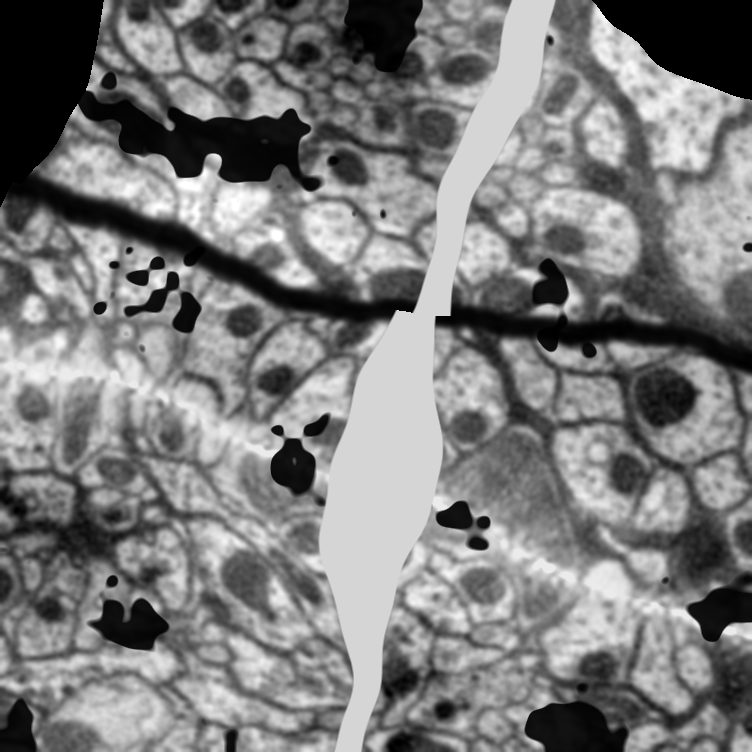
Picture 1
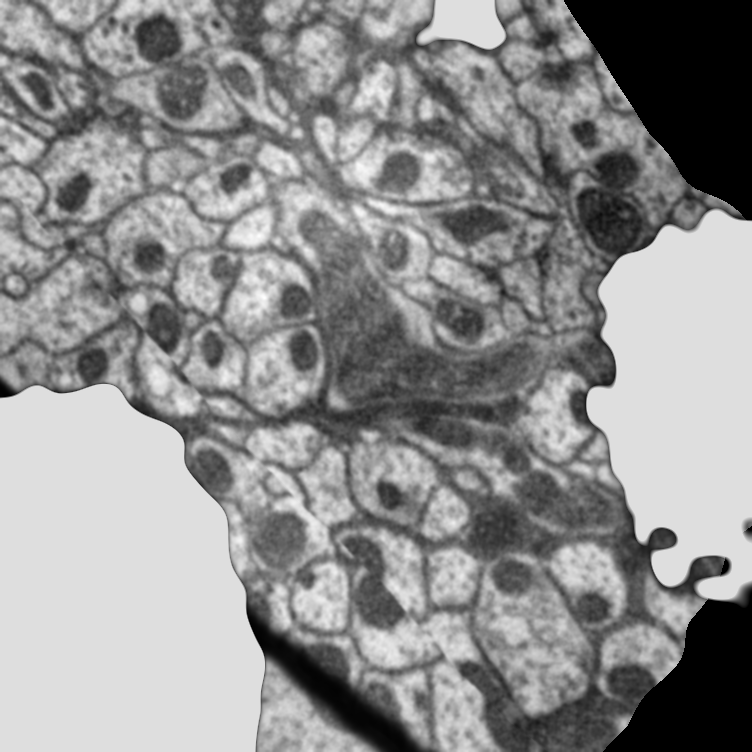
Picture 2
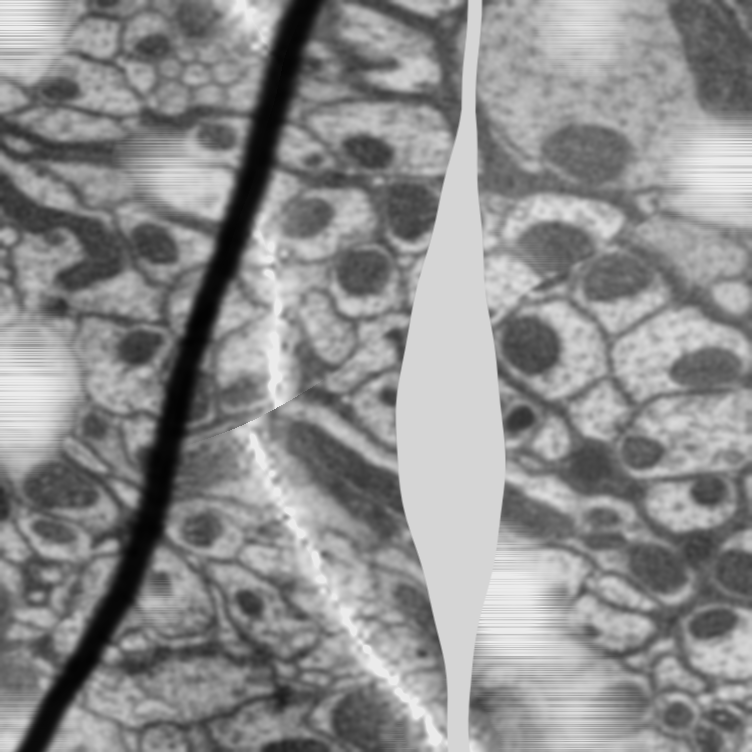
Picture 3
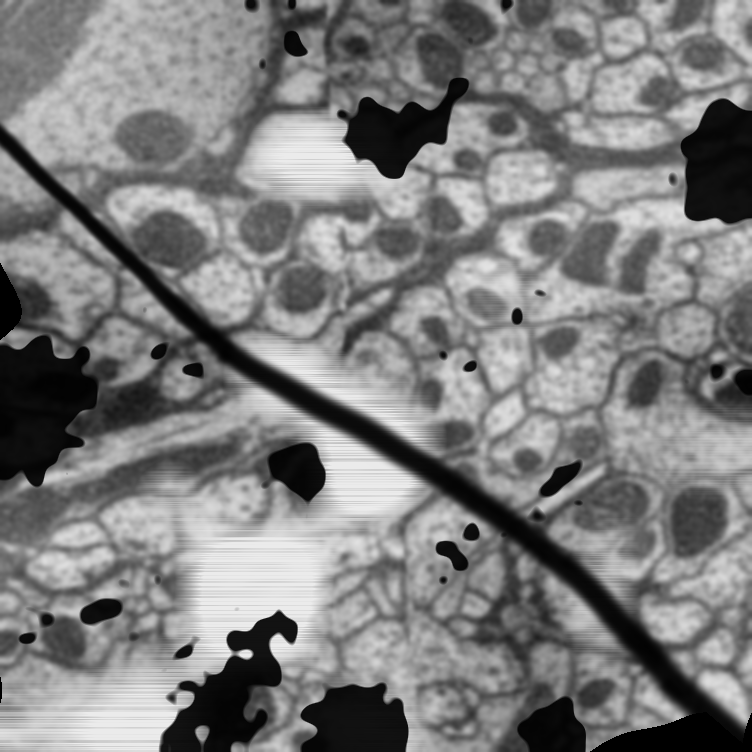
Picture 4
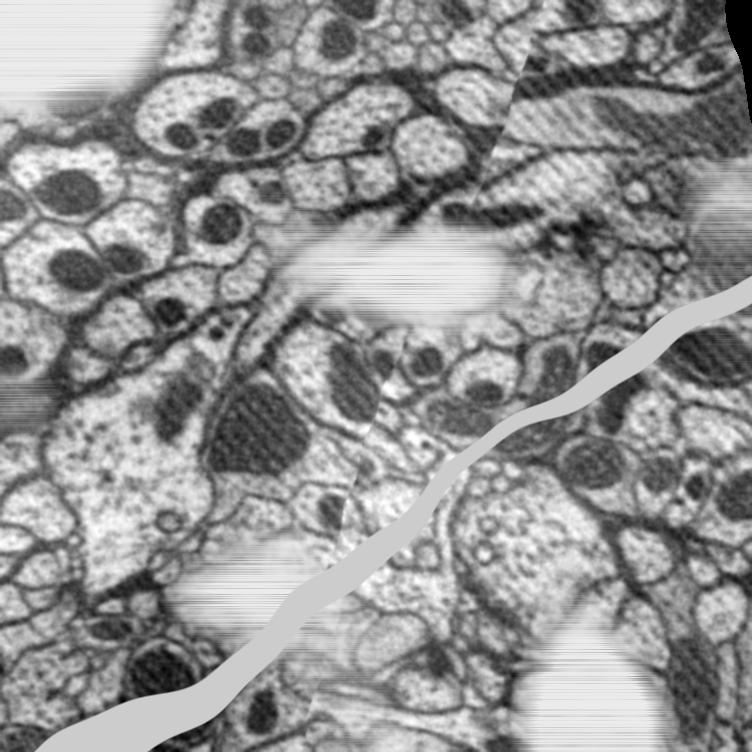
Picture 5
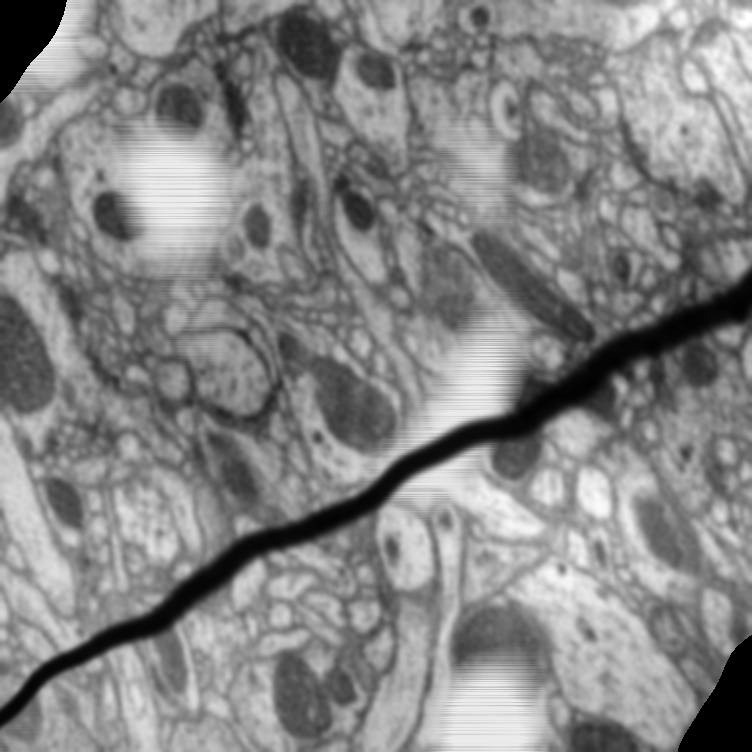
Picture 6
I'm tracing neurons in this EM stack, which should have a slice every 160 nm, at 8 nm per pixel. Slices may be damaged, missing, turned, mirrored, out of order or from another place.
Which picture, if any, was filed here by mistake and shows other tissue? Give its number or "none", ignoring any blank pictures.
6

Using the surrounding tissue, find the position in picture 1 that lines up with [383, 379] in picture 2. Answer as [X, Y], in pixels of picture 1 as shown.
[529, 491]

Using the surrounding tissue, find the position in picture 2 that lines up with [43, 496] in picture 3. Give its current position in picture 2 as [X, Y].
[189, 87]

